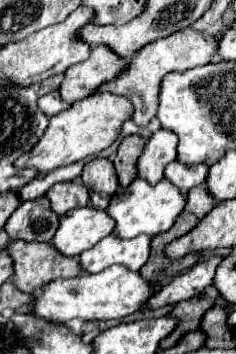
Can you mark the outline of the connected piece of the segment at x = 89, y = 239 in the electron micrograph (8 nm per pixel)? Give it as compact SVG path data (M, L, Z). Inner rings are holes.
M79 207L59 219L59 229L53 237L53 245L69 257L75 257L91 249L97 241L113 233L115 223L107 217L105 211L93 207Z

